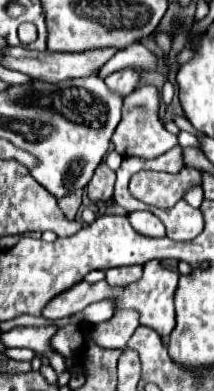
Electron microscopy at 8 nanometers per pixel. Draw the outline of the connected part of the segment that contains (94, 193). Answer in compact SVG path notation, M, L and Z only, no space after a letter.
M99 163L99 167L95 169L91 181L87 183L87 197L97 203L97 201L107 201L113 197L114 184L116 174L107 167L107 163Z

